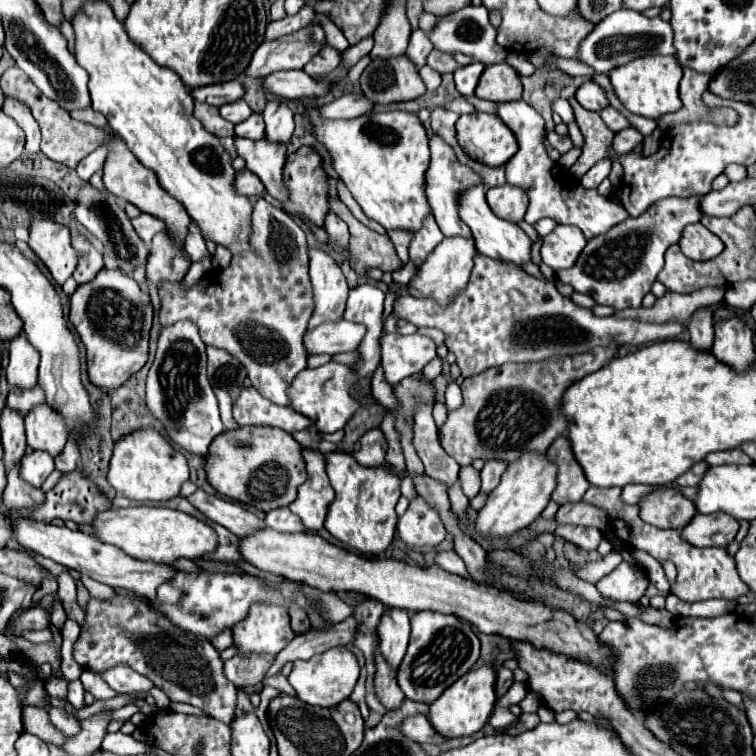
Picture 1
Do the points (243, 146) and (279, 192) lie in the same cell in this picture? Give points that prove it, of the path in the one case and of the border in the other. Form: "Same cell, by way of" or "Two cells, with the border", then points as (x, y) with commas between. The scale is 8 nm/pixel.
Same cell, by way of (261, 169)

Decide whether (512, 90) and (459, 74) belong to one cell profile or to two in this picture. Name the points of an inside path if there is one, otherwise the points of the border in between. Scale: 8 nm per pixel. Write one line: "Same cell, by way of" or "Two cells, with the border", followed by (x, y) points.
Two cells, with the border (475, 95), (476, 87), (478, 86), (482, 73), (484, 72), (485, 66)

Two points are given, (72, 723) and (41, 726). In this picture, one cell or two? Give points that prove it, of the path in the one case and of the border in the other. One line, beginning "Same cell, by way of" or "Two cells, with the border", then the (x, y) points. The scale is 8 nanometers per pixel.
Two cells, with the border (48, 710), (48, 715), (51, 724), (54, 724), (54, 727), (56, 729), (59, 729), (59, 732), (65, 733), (69, 737)

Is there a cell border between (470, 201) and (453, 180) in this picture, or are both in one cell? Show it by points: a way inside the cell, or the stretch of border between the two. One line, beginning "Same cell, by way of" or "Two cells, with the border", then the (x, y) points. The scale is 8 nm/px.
Two cells, with the border (473, 239), (470, 228), (460, 219), (457, 196), (471, 186), (483, 184)

